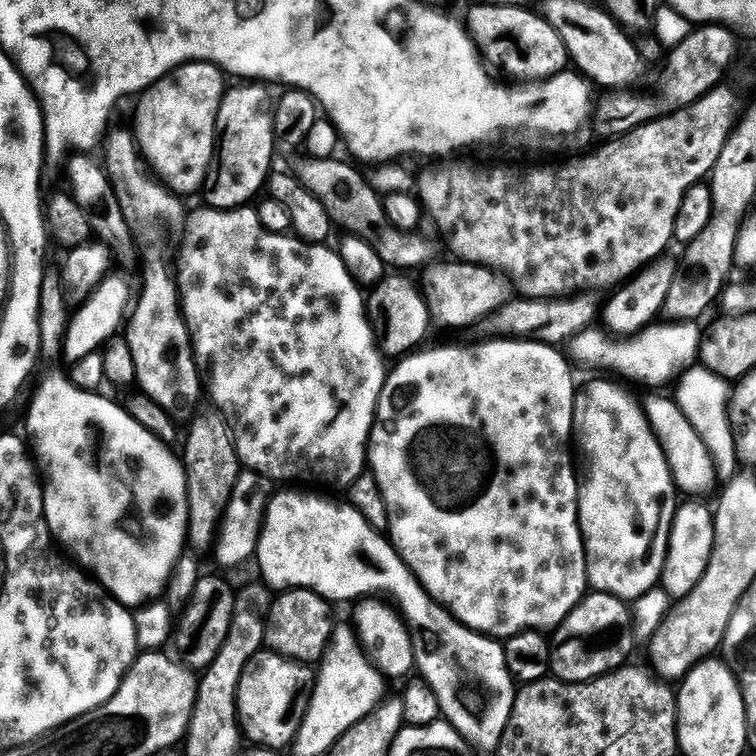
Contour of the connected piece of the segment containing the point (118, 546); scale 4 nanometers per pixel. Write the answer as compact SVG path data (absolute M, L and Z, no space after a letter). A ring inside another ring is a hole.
M60 368L50 371L41 382L28 412L28 428L36 435L35 455L43 467L44 464L48 467L48 476L52 479L52 488L50 484L50 491L46 496L46 511L55 539L69 553L77 552L80 556L88 555L92 559L93 569L91 568L91 571L95 573L100 583L123 604L144 606L155 601L161 595L159 592L162 591L163 593L165 591L166 585L172 579L176 564L179 563L180 557L184 555L186 545L189 543L189 530L184 527L184 480L180 480L180 468L176 468L176 464L172 464L172 460L175 460L178 456L175 449L167 444L165 440L162 440L153 429L151 431L146 425L142 424L122 405L102 394L82 388Z

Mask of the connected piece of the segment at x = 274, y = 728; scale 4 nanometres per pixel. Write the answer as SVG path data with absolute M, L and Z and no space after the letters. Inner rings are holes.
M261 650L252 660L250 667L242 681L242 699L238 704L238 715L242 721L246 734L257 740L257 745L265 749L280 750L291 745L300 728L300 721L304 717L305 708L308 707L310 689L314 684L313 669L303 668L303 663L281 654L275 650Z

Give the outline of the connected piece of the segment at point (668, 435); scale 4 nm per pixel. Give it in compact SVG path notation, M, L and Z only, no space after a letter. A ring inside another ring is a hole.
M650 396L646 402L644 400L644 409L652 424L656 435L661 440L669 462L675 482L681 493L690 494L689 497L700 498L713 490L716 484L716 471L718 465L710 453L710 446L707 439L701 437L701 431L693 425L686 416L683 405L674 400L664 400L658 396Z

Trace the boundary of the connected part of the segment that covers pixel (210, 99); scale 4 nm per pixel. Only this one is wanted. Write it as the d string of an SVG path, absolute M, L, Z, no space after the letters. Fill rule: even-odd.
M194 60L191 64L183 64L176 68L168 76L163 76L160 81L148 89L144 100L144 129L138 133L142 152L153 164L160 164L164 171L163 179L177 193L192 192L208 176L208 167L218 156L218 130L216 134L216 123L221 123L220 108L224 105L224 76L226 72L220 64L211 60Z

